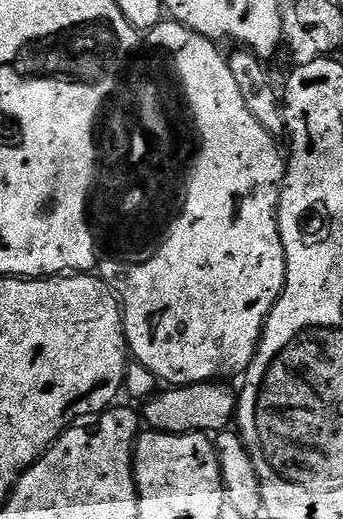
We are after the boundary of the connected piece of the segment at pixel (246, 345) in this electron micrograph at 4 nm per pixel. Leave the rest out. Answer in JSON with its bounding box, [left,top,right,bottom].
[96,21,287,387]

